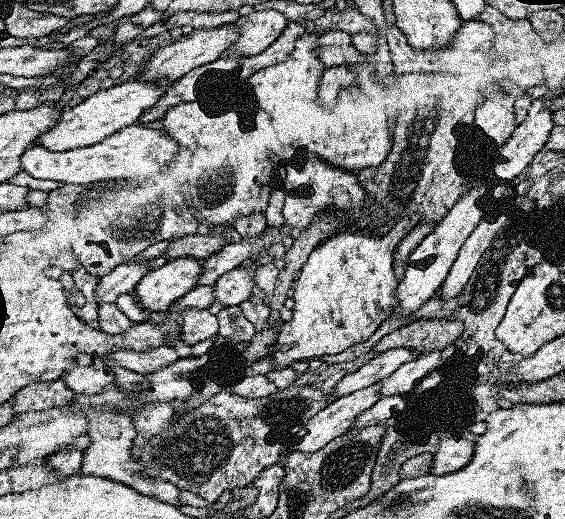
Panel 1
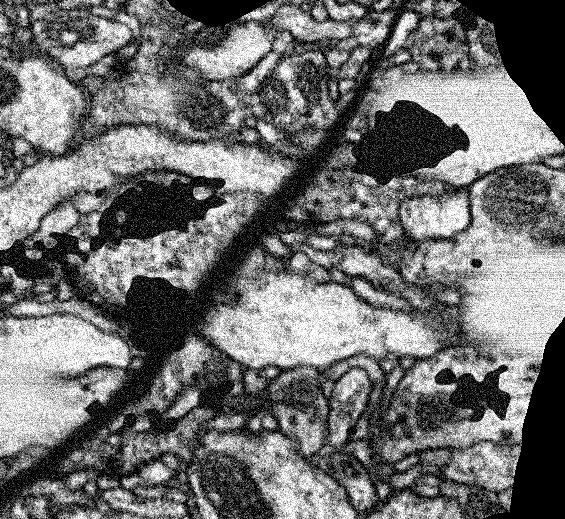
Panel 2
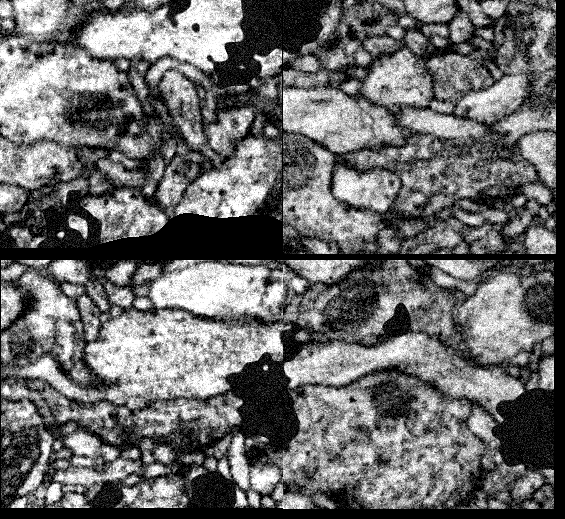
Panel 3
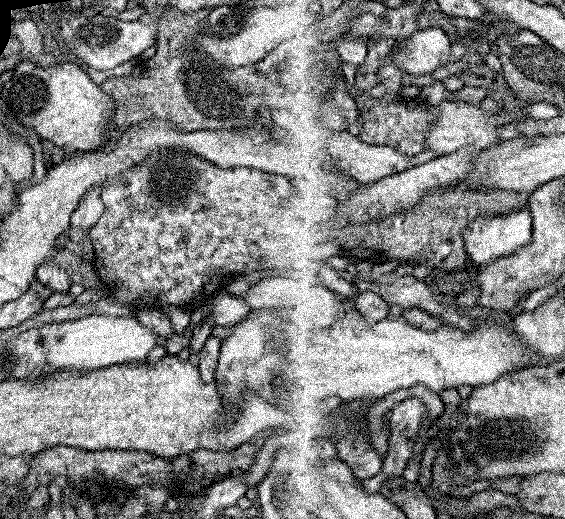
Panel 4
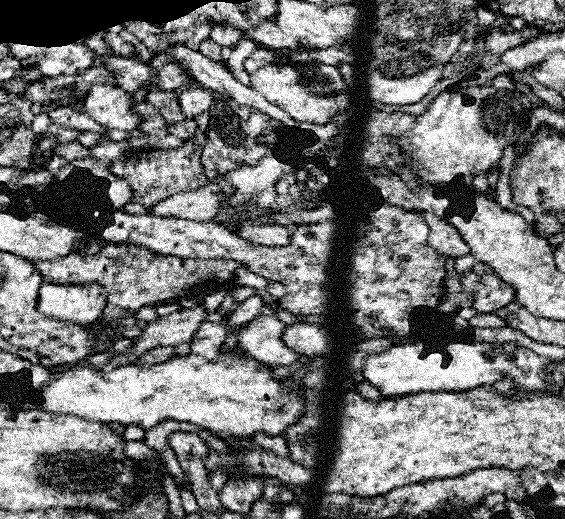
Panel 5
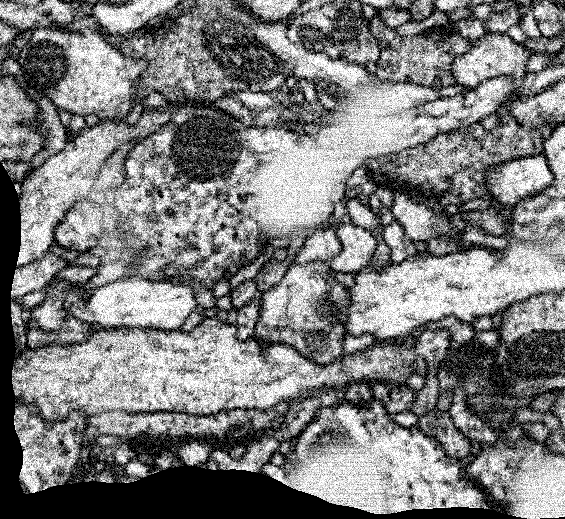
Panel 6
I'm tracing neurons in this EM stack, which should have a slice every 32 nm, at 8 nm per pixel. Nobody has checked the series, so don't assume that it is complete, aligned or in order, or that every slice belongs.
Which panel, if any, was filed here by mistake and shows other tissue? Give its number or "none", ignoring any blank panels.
1

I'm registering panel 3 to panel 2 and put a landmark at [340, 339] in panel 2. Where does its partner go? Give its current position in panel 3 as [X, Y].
[186, 43]

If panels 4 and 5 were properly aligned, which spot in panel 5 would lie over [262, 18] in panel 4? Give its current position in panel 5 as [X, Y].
[286, 79]

